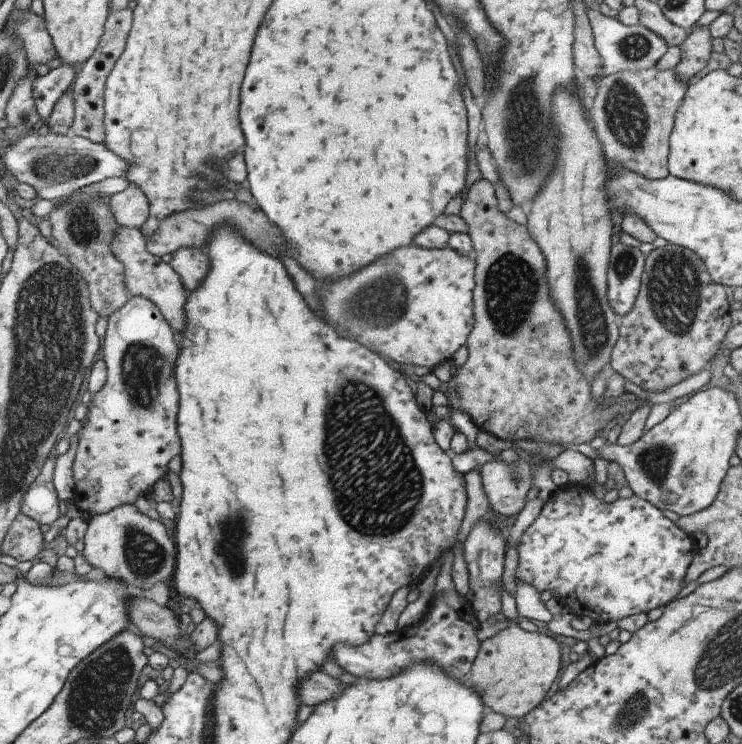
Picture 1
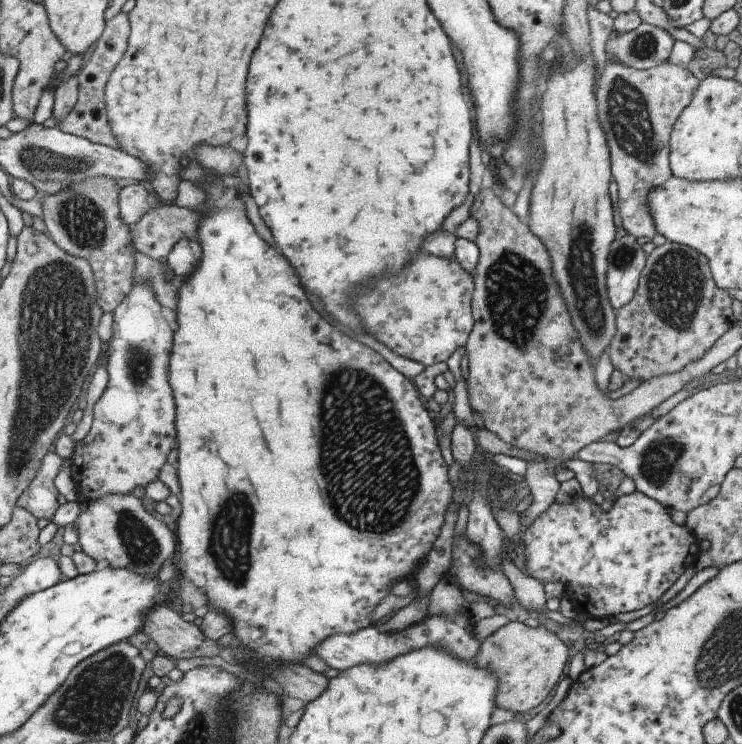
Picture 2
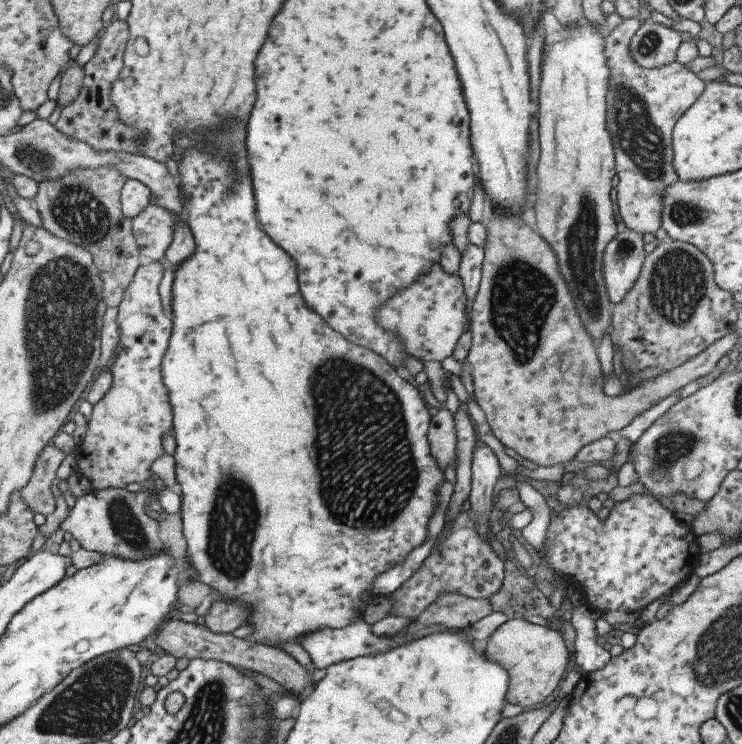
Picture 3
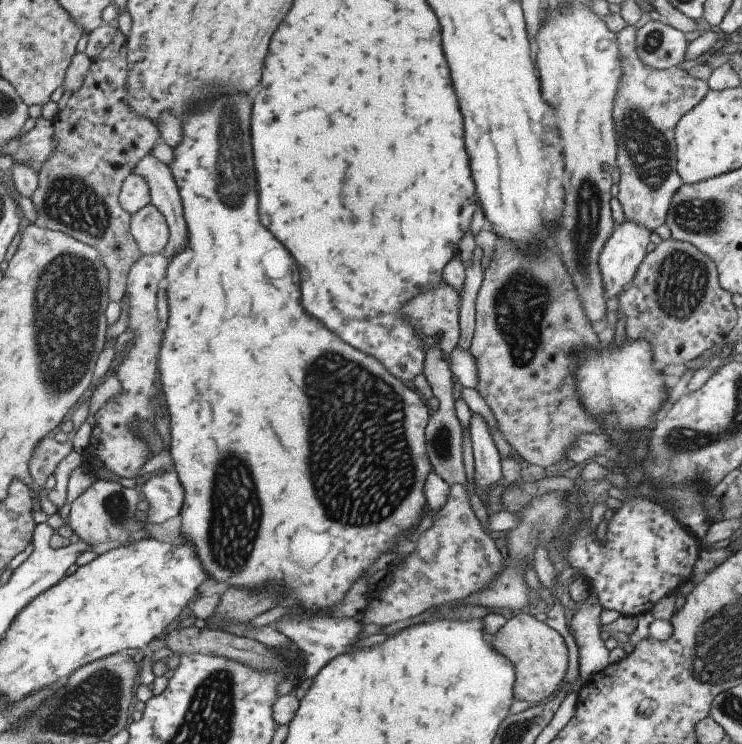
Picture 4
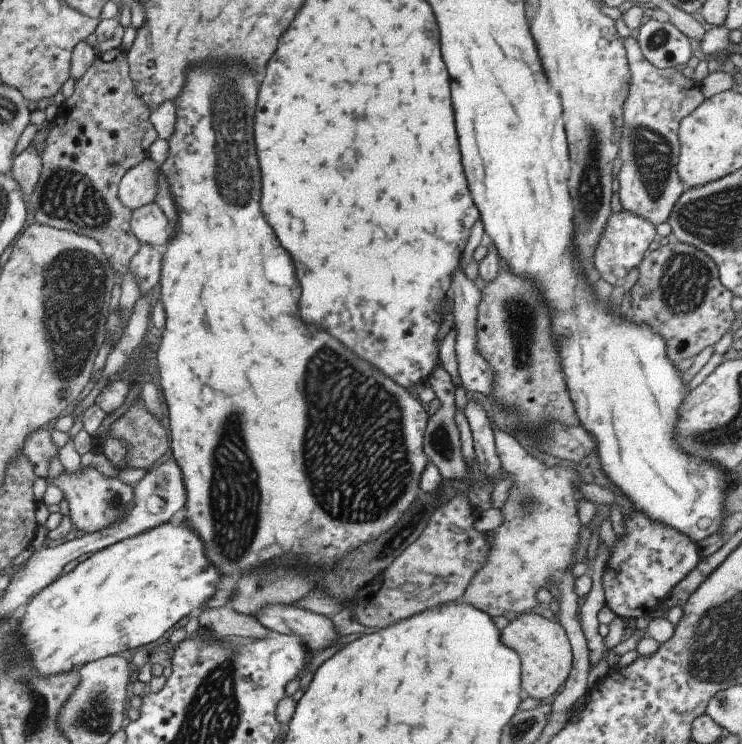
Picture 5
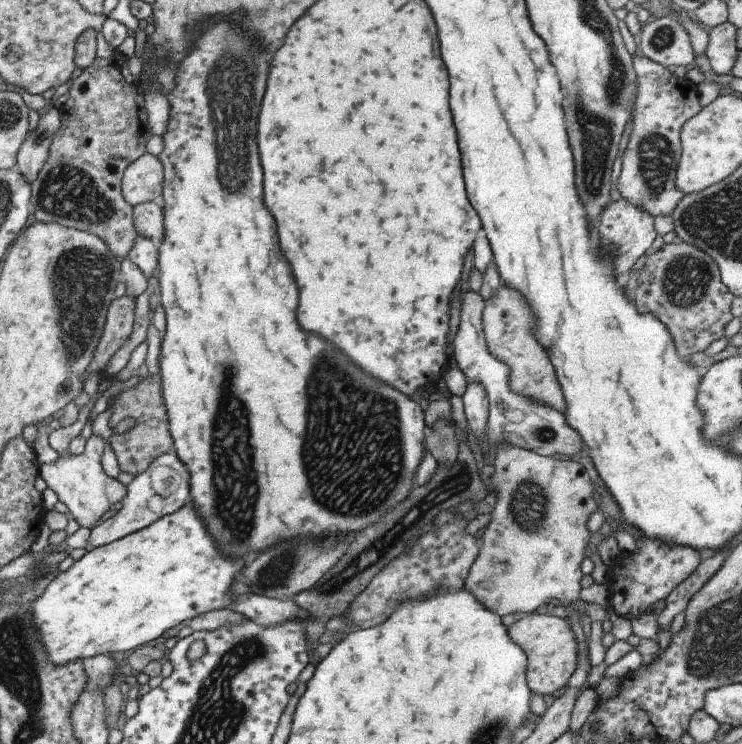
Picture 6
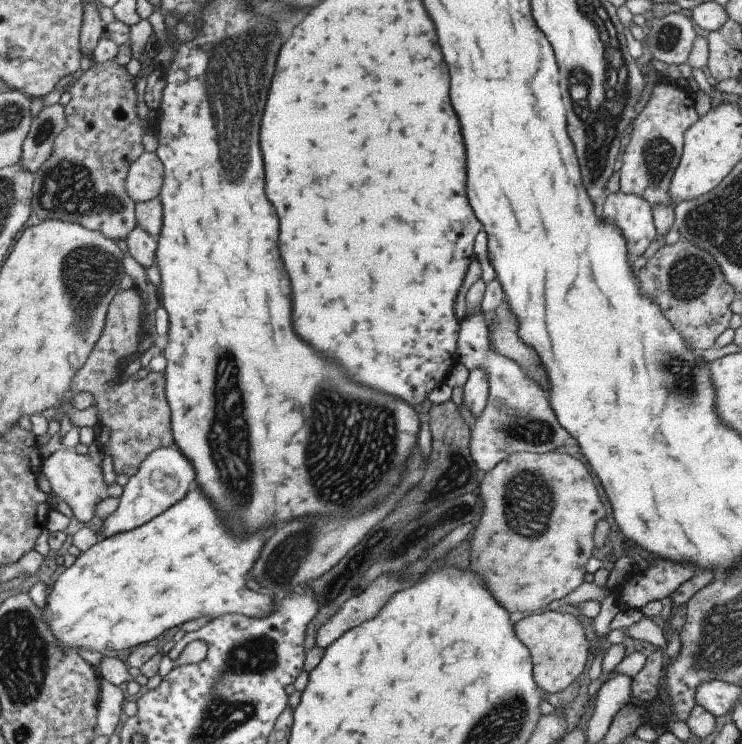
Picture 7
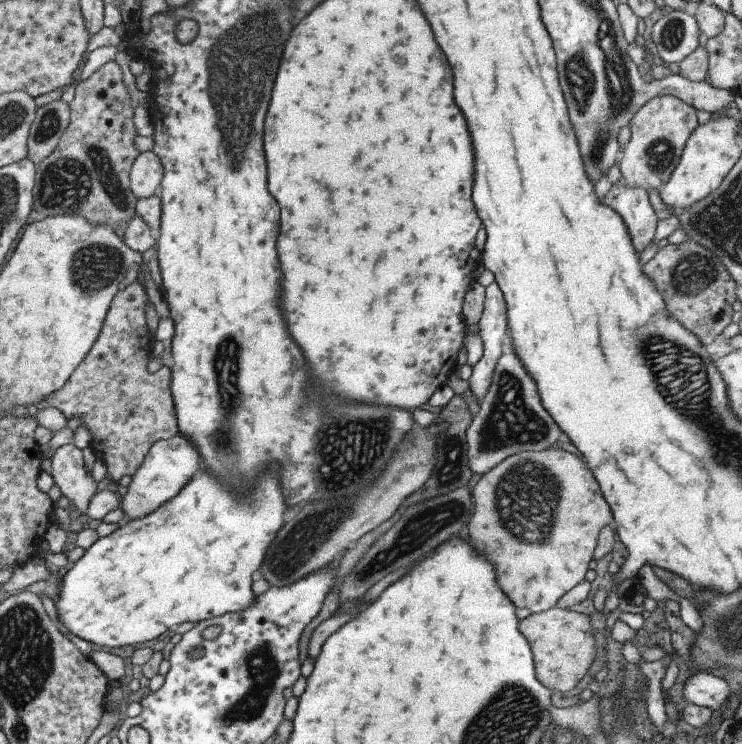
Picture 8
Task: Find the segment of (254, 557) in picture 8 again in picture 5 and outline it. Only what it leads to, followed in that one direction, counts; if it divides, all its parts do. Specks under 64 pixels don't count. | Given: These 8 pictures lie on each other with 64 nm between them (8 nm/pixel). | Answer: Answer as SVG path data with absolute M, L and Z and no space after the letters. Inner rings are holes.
M168 522L160 524L155 528L148 529L144 533L137 536L123 539L122 541L113 543L104 549L94 552L89 558L78 562L78 564L67 574L59 575L53 582L50 582L43 590L40 590L35 596L32 596L25 605L24 614L18 619L20 628L20 642L24 650L28 653L30 666L38 673L38 676L46 679L47 677L67 673L76 670L85 663L109 656L119 654L123 650L131 650L131 648L139 648L145 646L148 642L155 642L163 632L169 630L175 622L181 620L183 616L187 616L191 610L199 608L204 604L207 598L211 598L213 590L215 590L215 580L217 580L217 572L213 570L213 566L205 560L203 556L203 544L199 542L199 538L185 526L171 526ZM269 606L258 609L255 618L269 630L279 634L295 634L303 646L315 656L319 650L333 645L339 638L329 618L295 606Z

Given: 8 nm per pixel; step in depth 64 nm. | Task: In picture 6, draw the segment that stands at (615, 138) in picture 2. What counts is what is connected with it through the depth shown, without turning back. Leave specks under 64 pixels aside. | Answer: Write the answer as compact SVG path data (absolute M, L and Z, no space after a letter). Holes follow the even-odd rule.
M642 54L631 55L632 70L636 78L636 95L630 108L631 124L627 144L621 156L621 169L616 188L620 198L645 211L651 218L667 216L677 206L684 195L675 186L676 166L680 157L680 128L699 109L698 92L693 84L688 84L683 78L677 78L673 73Z

